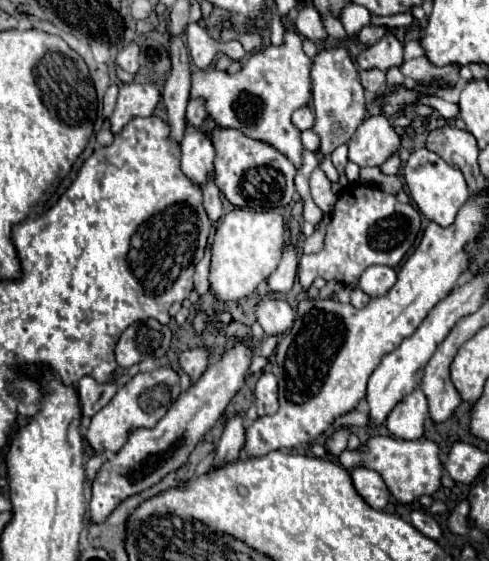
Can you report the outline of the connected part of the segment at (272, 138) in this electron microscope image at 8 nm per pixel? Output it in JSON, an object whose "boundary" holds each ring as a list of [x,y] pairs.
{"boundary":[[[286,28],[280,46],[266,46],[250,56],[246,66],[236,74],[222,70],[198,70],[192,74],[192,98],[206,98],[206,110],[218,126],[236,128],[252,140],[260,140],[282,152],[296,168],[302,166],[300,130],[290,122],[294,110],[310,100],[310,58],[302,50],[302,38],[296,30]]]}

